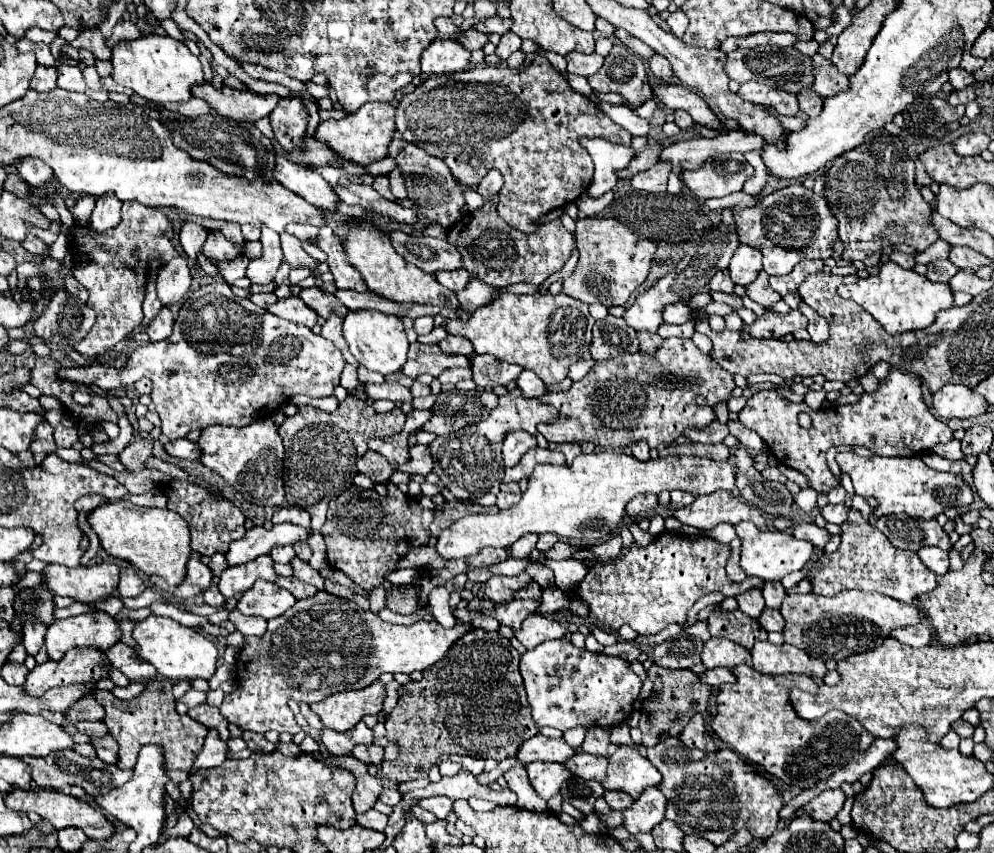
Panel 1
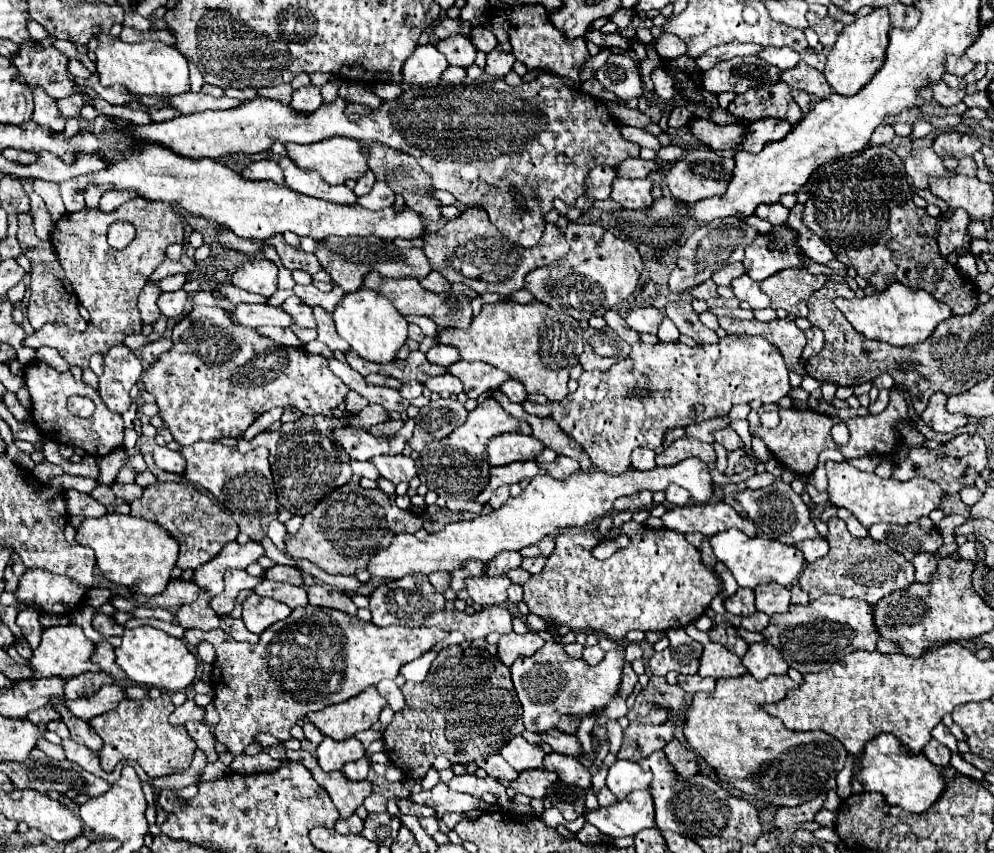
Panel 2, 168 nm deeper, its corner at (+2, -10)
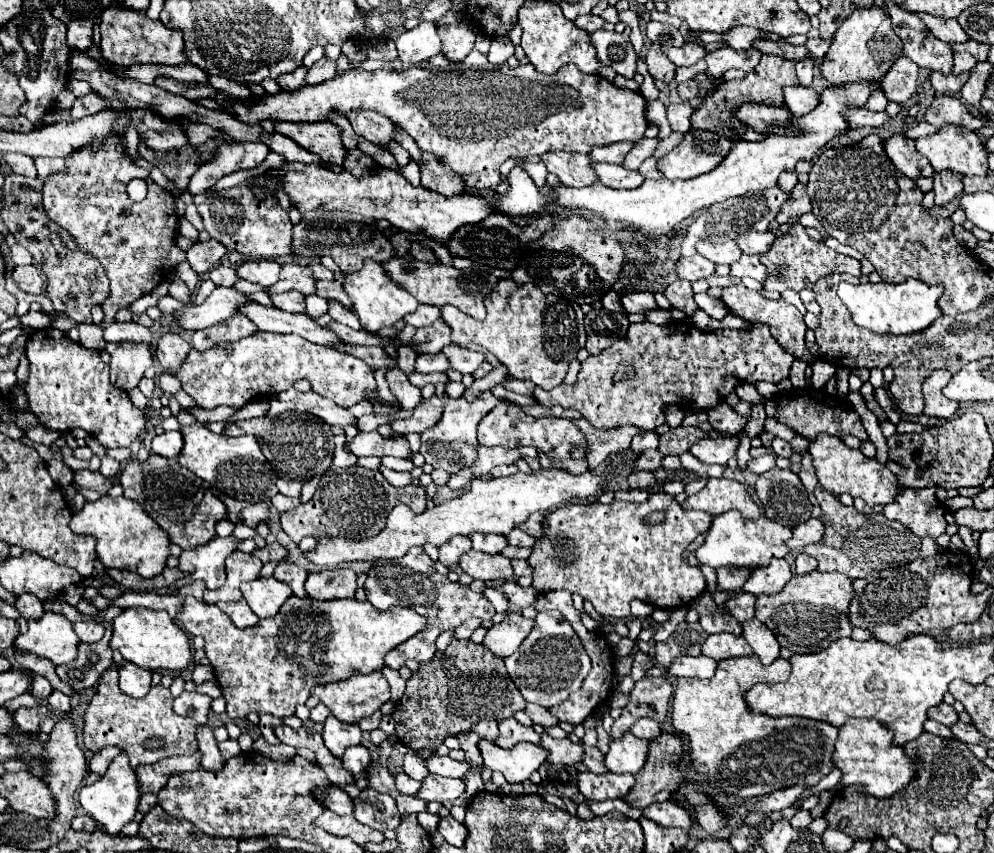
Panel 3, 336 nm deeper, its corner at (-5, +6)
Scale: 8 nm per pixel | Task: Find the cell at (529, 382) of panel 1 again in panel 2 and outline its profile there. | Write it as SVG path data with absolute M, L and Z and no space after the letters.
M509 380L507 384L501 384L501 392L511 402L517 402L517 404L521 404L527 398L527 392L525 392L525 388L523 388L523 384L519 380Z

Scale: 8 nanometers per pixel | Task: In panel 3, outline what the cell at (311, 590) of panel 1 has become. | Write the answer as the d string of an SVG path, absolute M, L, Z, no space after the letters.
M278 562L276 570L274 570L274 578L280 582L286 582L292 588L294 596L298 596L298 598L306 596L306 592L304 592L306 576L308 576L308 572L304 568L298 568L290 562Z

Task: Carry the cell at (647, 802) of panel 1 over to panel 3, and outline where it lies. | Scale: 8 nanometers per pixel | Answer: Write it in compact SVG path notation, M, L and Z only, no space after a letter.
M578 772L578 790L590 802L604 802L610 798L624 798L634 784L632 774L594 774L594 772Z

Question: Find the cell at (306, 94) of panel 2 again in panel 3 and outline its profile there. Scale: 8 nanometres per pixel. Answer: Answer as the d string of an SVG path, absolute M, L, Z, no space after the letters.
M328 56L320 58L310 70L308 70L308 76L306 76L306 82L308 84L322 84L324 80L332 80L336 76L336 62L330 60Z

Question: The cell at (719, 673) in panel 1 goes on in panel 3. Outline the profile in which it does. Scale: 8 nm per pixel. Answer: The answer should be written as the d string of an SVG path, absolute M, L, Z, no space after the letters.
M678 656L672 660L668 674L670 676L696 676L696 678L712 678L716 672L716 662L708 656Z

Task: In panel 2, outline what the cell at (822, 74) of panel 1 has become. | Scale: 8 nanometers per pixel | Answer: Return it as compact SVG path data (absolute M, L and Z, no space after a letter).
M797 64L797 68L791 68L791 70L783 70L781 74L781 80L785 84L789 84L791 88L797 88L797 90L805 90L809 94L815 94L817 98L827 98L831 94L831 86L827 84L825 76L807 66L807 64Z

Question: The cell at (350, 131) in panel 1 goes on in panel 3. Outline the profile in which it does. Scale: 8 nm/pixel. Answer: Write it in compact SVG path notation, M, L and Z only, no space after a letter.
M322 120L312 124L274 124L274 132L280 132L294 140L300 148L318 154L322 160L342 164L344 146L340 140L340 128Z

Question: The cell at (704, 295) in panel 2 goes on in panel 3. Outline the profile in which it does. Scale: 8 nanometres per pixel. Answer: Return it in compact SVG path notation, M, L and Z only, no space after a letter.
M694 254L694 256L686 256L686 258L680 258L676 262L678 270L678 278L684 278L684 280L700 280L700 278L708 278L710 274L714 274L714 264L710 260L704 260L704 256L700 254Z

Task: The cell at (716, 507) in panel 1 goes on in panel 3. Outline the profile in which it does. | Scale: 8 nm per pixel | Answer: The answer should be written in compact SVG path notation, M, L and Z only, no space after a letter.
M710 478L700 492L688 496L682 508L704 510L712 516L720 516L728 510L740 510L748 520L756 520L760 516L760 508L746 488L738 480L730 478Z

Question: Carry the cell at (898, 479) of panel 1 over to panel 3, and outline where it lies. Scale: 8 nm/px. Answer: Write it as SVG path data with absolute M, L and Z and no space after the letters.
M830 434L816 436L816 440L810 442L808 452L812 456L812 464L816 468L820 486L834 496L848 492L854 498L860 496L868 506L876 506L876 504L890 504L902 490L896 476L892 476L892 472L884 464L876 462L874 458L872 460L866 458L860 450L848 448L838 436L830 436Z

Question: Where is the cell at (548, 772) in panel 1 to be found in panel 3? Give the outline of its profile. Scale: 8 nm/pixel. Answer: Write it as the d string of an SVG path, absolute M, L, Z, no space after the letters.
M480 740L478 750L484 758L484 766L502 772L510 784L528 780L530 774L546 762L546 752L542 752L542 748L538 748L536 744L528 742L518 742L512 748L504 750L496 744L490 744L488 740Z

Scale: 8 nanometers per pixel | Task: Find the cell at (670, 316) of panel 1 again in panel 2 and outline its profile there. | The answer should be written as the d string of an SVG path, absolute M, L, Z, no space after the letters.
M649 306L649 308L639 308L639 310L629 312L625 322L633 330L637 330L637 332L651 332L651 334L655 334L659 330L659 324L663 322L663 318L665 318L665 314L661 310Z

